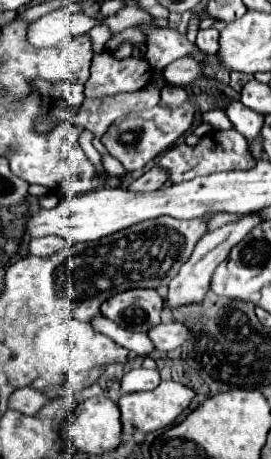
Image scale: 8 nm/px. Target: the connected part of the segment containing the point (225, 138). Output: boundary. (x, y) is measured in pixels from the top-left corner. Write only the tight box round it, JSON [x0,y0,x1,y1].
[157,130,255,184]

